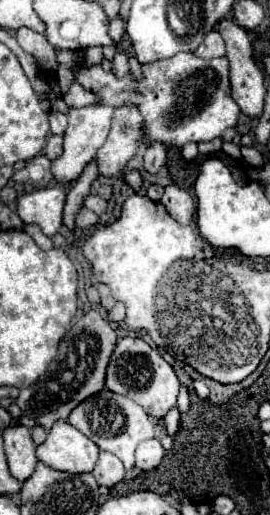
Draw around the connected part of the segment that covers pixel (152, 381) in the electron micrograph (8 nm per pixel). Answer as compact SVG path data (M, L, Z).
M126 336L118 340L108 370L106 370L106 382L104 386L116 394L132 398L136 404L140 404L152 418L164 418L170 408L176 406L180 380L174 372L174 368L158 354L156 348L148 346L138 336Z

